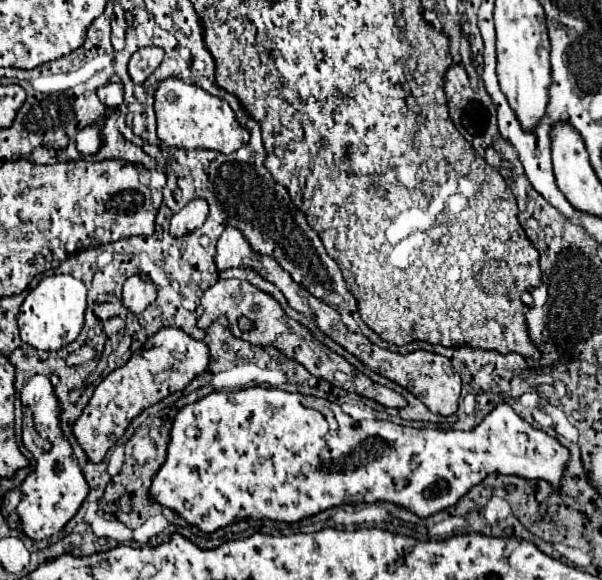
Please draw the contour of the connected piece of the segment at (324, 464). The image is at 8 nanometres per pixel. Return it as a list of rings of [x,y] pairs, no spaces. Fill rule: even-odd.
[[[254,386],[254,388],[246,388],[246,390],[236,390],[236,392],[212,392],[208,396],[204,396],[202,400],[188,404],[184,408],[178,410],[178,414],[174,416],[174,428],[170,432],[170,444],[168,444],[168,454],[164,464],[160,466],[160,470],[156,472],[156,476],[152,478],[152,486],[148,490],[148,496],[152,502],[166,506],[170,510],[174,510],[176,514],[180,514],[188,524],[200,528],[202,532],[210,534],[216,532],[218,528],[224,528],[228,524],[234,524],[238,520],[244,518],[270,518],[270,520],[282,520],[282,522],[298,522],[302,518],[308,518],[312,514],[324,512],[328,508],[340,506],[340,504],[350,504],[352,498],[346,496],[354,496],[354,494],[362,494],[362,502],[394,502],[400,504],[408,510],[412,510],[414,514],[418,514],[420,518],[426,518],[434,512],[440,512],[448,506],[454,506],[472,486],[480,484],[486,476],[490,474],[512,474],[512,476],[520,476],[520,478],[528,478],[528,480],[546,480],[552,486],[560,488],[562,486],[562,476],[566,470],[566,464],[570,460],[570,452],[568,448],[564,448],[554,436],[546,434],[544,430],[538,430],[534,426],[530,426],[526,420],[522,420],[508,404],[498,404],[478,426],[474,426],[472,430],[464,432],[464,430],[440,430],[440,428],[410,428],[410,426],[400,426],[388,420],[352,420],[348,414],[344,414],[340,410],[338,404],[330,404],[332,410],[332,418],[326,416],[324,412],[320,412],[318,408],[310,408],[304,406],[304,394],[290,394],[278,388],[264,388],[264,386]],[[342,456],[346,456],[346,462],[338,462]]]

